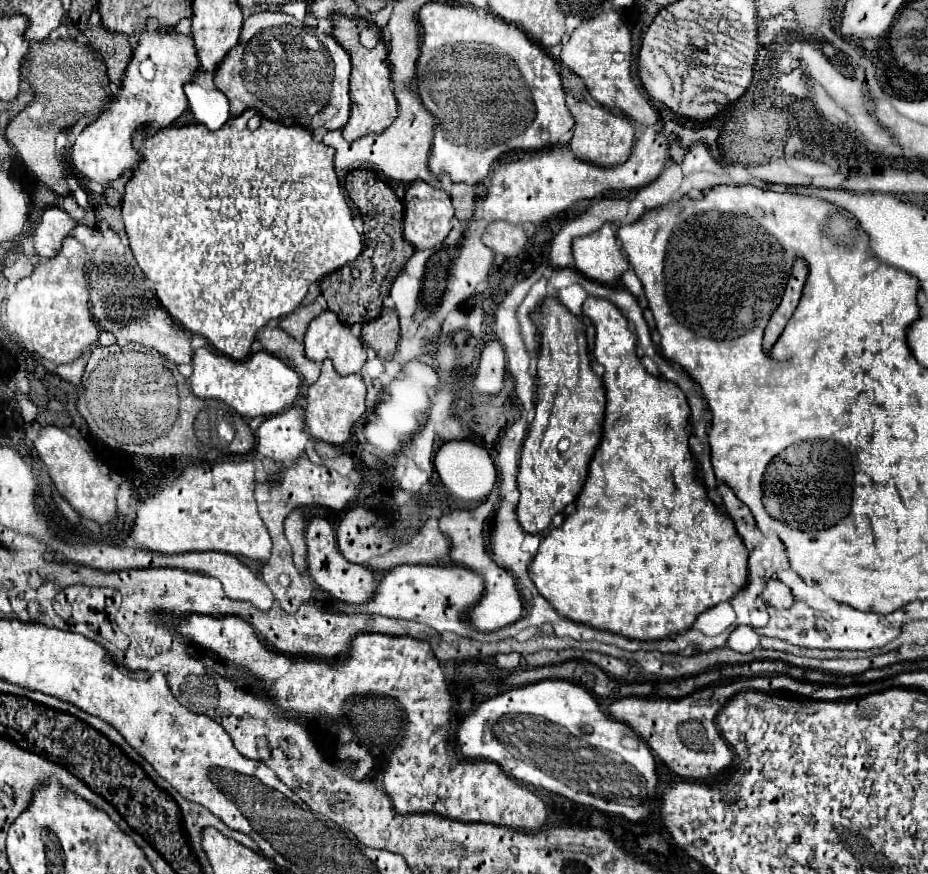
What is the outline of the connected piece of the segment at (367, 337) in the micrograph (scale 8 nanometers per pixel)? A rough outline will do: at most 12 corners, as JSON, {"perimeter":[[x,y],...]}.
{"perimeter":[[393,309],[363,325],[361,339],[391,359],[399,341]]}

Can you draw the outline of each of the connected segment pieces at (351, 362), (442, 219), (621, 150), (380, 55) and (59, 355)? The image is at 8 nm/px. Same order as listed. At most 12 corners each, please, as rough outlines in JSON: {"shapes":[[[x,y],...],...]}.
{"shapes":[[[331,311],[313,319],[303,345],[307,359],[329,359],[339,375],[359,373],[367,361]],[[411,183],[403,237],[415,249],[441,245],[453,205],[445,191]],[[577,101],[569,147],[601,167],[629,159],[625,115]],[[333,17],[351,53],[343,137],[383,133],[397,117],[387,47],[359,43],[365,19]],[[83,245],[17,283],[5,309],[25,347],[63,365],[99,337]]]}

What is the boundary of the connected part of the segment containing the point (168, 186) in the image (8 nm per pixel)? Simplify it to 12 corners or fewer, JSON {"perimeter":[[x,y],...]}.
{"perimeter":[[135,133],[131,251],[235,361],[363,249],[335,151]]}

